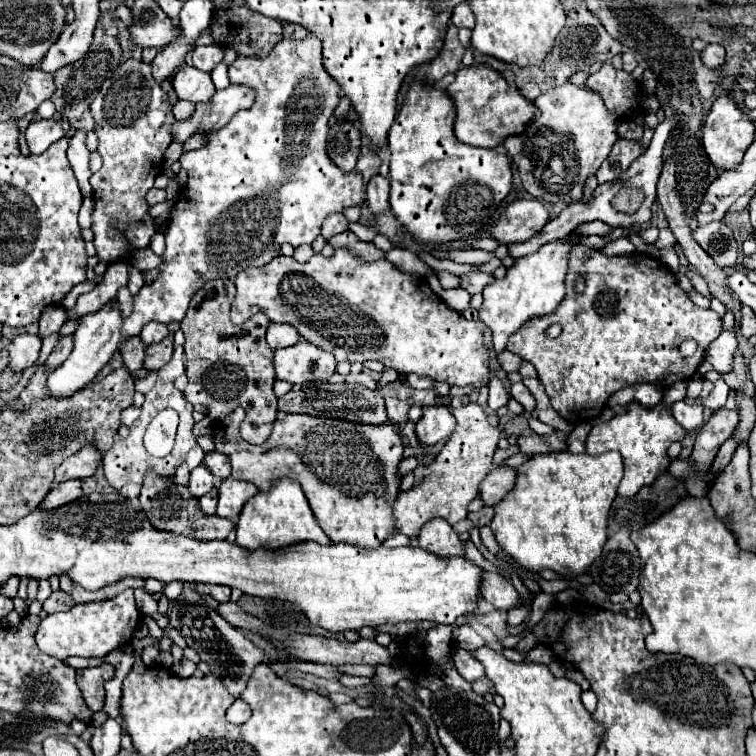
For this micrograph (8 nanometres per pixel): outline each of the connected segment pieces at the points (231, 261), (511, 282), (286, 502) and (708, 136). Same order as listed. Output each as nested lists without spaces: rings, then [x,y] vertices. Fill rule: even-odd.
[[[313,33],[301,41],[283,37],[267,57],[237,57],[229,67],[229,81],[251,85],[257,91],[257,99],[251,109],[235,113],[225,127],[205,131],[207,143],[201,149],[181,155],[179,163],[189,179],[169,215],[159,277],[135,297],[133,315],[123,319],[123,339],[139,335],[149,321],[183,321],[191,297],[203,283],[211,279],[235,279],[247,267],[267,265],[279,255],[283,243],[291,243],[293,247],[313,243],[321,235],[325,217],[365,203],[361,173],[341,171],[327,155],[327,123],[339,105],[341,87],[325,71],[321,63],[321,41]]]
[[[551,241],[541,245],[535,253],[517,259],[503,281],[493,281],[483,289],[483,305],[479,309],[479,319],[491,329],[495,351],[501,353],[507,345],[509,335],[513,335],[523,323],[533,317],[543,317],[555,311],[555,307],[565,297],[565,275],[571,247],[579,241]]]
[[[287,477],[277,479],[269,491],[261,491],[249,499],[239,513],[235,529],[237,543],[247,549],[257,549],[261,545],[277,549],[299,541],[317,541],[321,545],[331,545],[331,539],[327,539],[323,529],[319,527],[301,485]]]
[[[723,95],[723,97],[715,99],[715,103],[705,119],[705,125],[703,125],[703,145],[705,145],[705,151],[711,159],[711,163],[721,171],[733,169],[735,165],[739,165],[739,161],[743,159],[743,155],[745,155],[747,147],[753,143],[753,139],[755,139],[755,127],[747,119],[747,113],[739,109],[737,99],[731,95]]]

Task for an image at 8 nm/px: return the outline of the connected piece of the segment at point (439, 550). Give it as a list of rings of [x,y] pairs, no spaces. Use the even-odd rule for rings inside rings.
[[[433,519],[421,529],[419,547],[437,557],[465,557],[463,541],[443,519]]]

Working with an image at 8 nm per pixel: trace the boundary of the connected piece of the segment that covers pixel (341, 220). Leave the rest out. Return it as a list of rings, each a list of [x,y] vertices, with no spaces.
[[[333,215],[323,225],[323,237],[325,239],[329,239],[337,233],[343,233],[343,231],[349,231],[349,221],[345,219],[345,215]]]

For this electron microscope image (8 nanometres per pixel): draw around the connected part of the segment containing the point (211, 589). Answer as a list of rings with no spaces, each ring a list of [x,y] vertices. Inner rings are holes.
[[[197,585],[197,589],[201,593],[205,593],[205,595],[211,595],[219,603],[229,601],[229,597],[231,597],[231,589],[229,587],[221,587],[221,585]]]

